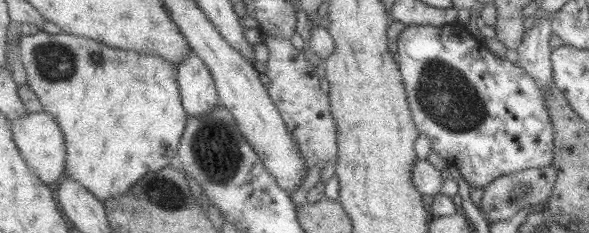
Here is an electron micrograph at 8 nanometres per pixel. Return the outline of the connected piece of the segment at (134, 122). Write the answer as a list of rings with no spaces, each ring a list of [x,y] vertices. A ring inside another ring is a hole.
[[[40,30],[36,34],[23,35],[21,39],[21,56],[29,74],[29,84],[36,90],[44,103],[45,110],[50,114],[56,115],[60,124],[64,128],[68,140],[68,168],[67,176],[76,182],[82,182],[84,186],[97,197],[106,200],[116,199],[120,195],[126,195],[132,186],[136,186],[146,174],[158,172],[170,165],[176,165],[180,154],[184,134],[190,120],[190,114],[184,104],[184,98],[179,80],[179,72],[174,64],[159,55],[141,54],[134,50],[121,50],[117,47],[109,46],[104,42],[97,42],[96,38],[86,38],[78,34],[61,32],[59,34],[50,34]]]

